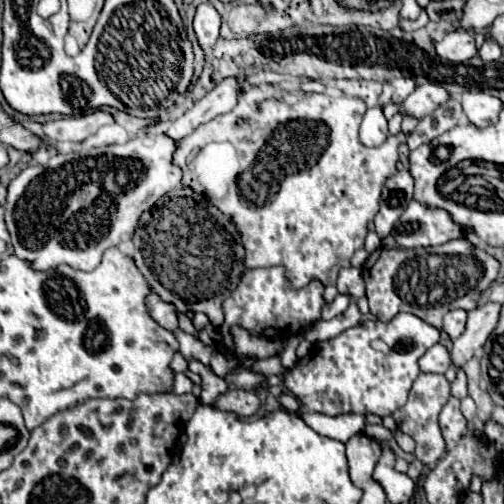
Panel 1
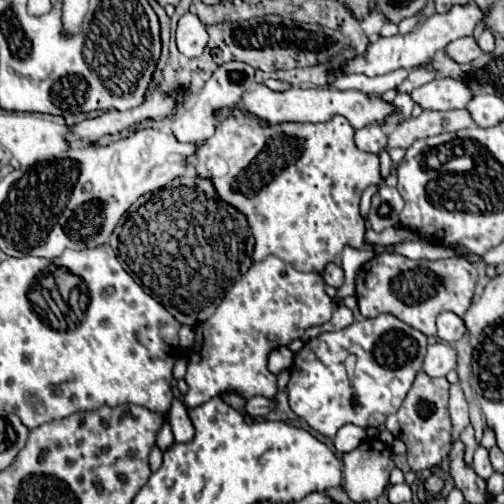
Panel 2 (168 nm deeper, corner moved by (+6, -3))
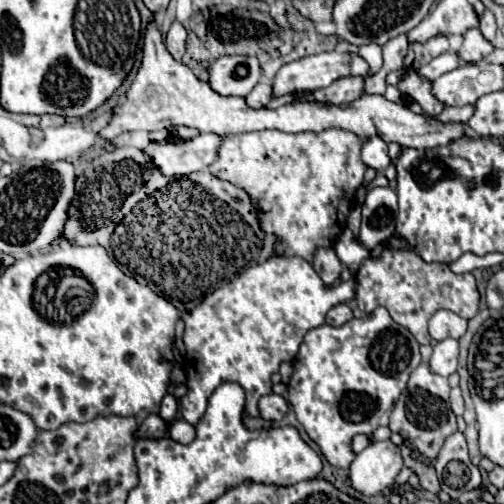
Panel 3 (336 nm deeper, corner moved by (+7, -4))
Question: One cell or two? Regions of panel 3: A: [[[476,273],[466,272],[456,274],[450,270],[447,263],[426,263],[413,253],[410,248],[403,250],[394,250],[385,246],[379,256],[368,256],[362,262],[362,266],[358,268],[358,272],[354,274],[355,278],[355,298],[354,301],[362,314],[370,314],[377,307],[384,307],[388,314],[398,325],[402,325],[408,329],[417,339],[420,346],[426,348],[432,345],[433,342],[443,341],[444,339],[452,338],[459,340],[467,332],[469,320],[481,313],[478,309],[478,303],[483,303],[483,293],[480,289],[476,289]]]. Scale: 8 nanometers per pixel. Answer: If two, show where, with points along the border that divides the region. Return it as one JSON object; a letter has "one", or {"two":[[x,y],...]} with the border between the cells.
{"A":{"two":[[468,320],[446,308],[439,309],[428,321],[428,335],[433,341]]}}

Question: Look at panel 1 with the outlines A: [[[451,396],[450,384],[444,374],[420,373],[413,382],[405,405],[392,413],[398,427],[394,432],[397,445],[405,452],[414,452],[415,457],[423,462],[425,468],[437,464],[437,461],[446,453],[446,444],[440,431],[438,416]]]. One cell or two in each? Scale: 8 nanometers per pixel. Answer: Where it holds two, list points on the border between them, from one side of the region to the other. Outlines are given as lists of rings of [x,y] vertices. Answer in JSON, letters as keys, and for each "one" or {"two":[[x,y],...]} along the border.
{"A":{"two":[[398,430],[402,430],[414,441],[414,451]]}}

